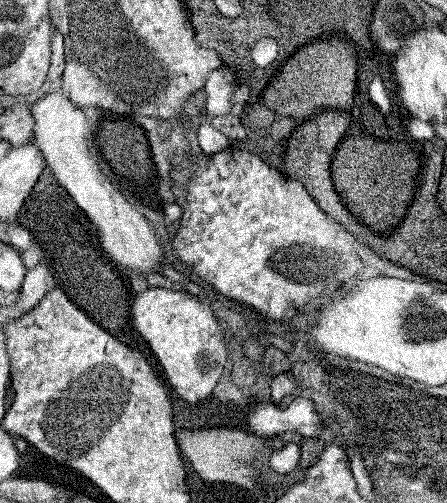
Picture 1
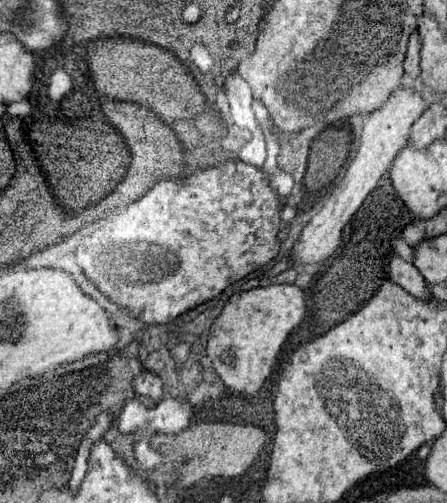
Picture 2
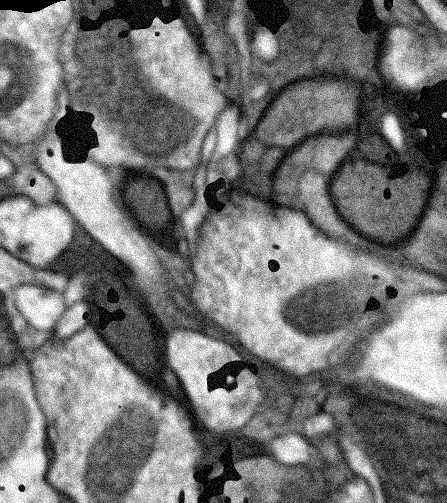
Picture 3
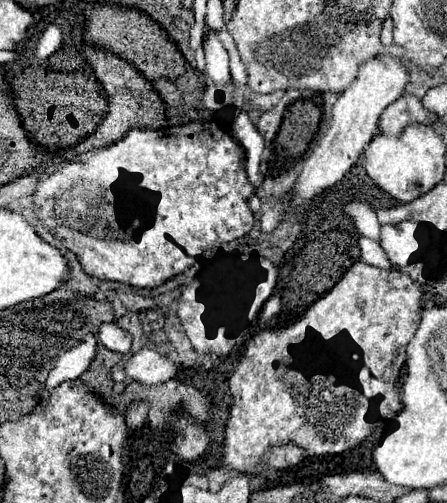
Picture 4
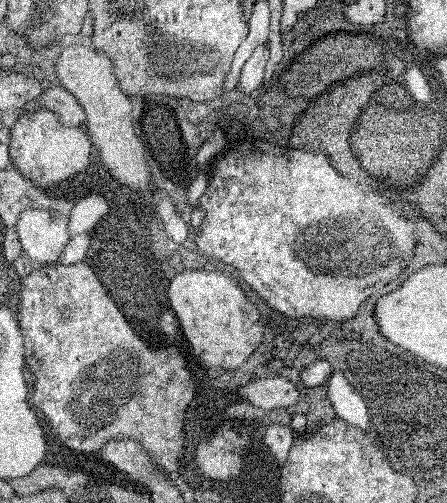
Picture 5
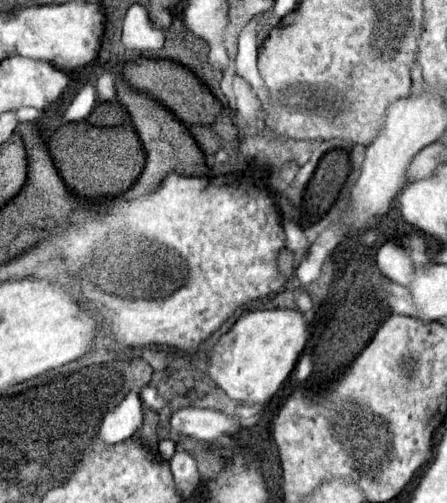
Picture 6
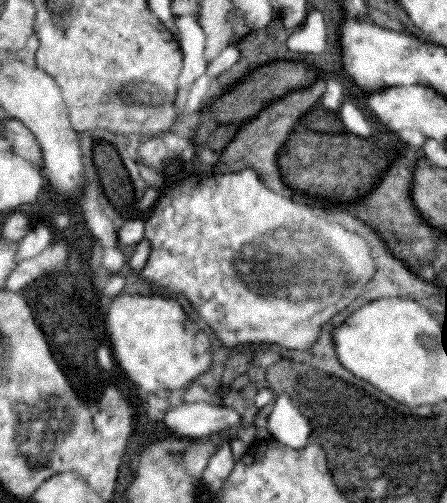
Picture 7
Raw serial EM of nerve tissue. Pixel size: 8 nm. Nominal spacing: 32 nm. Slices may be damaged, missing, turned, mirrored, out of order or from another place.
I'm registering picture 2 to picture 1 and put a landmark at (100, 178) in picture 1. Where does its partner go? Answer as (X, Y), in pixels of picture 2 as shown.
(345, 183)

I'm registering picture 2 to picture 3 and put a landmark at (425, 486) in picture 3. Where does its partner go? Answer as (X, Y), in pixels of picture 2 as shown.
(33, 446)

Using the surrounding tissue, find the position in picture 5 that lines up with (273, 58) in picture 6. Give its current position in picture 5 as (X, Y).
(234, 23)

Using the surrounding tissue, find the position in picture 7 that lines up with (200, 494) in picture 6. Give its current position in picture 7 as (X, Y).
(198, 489)

